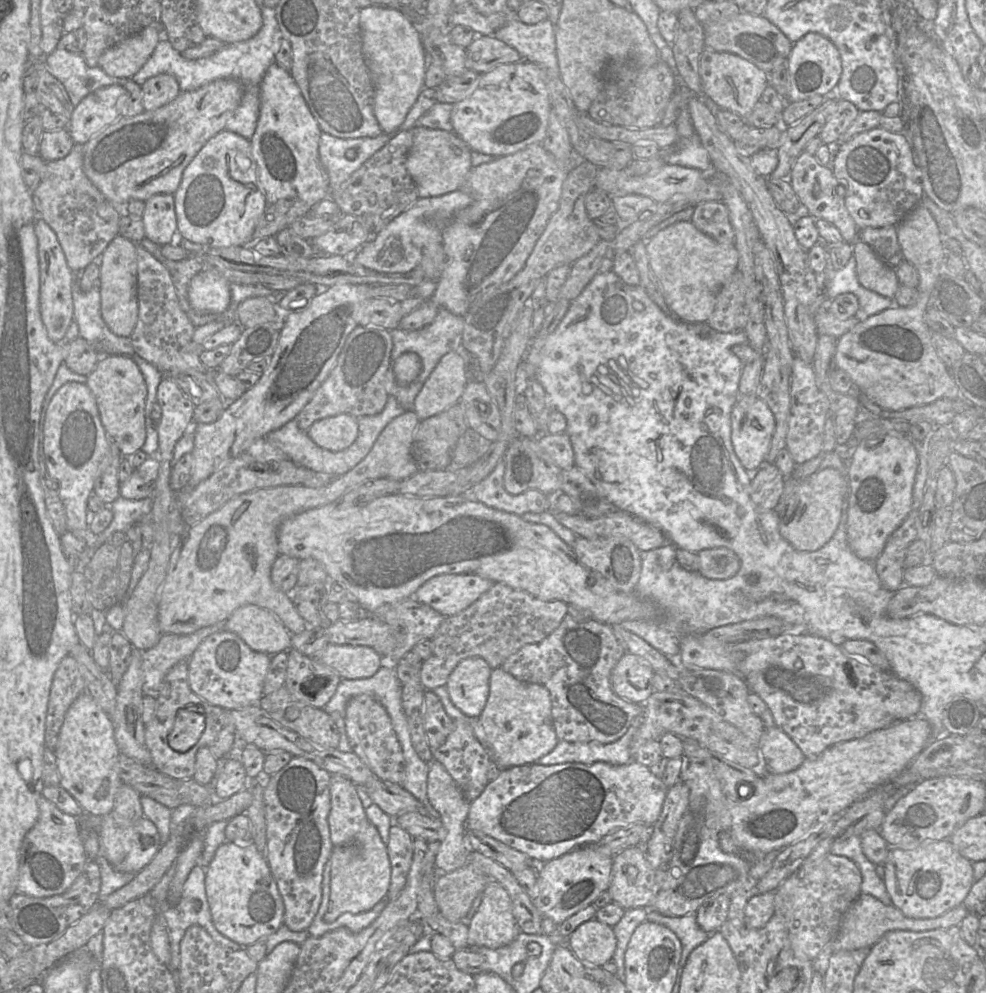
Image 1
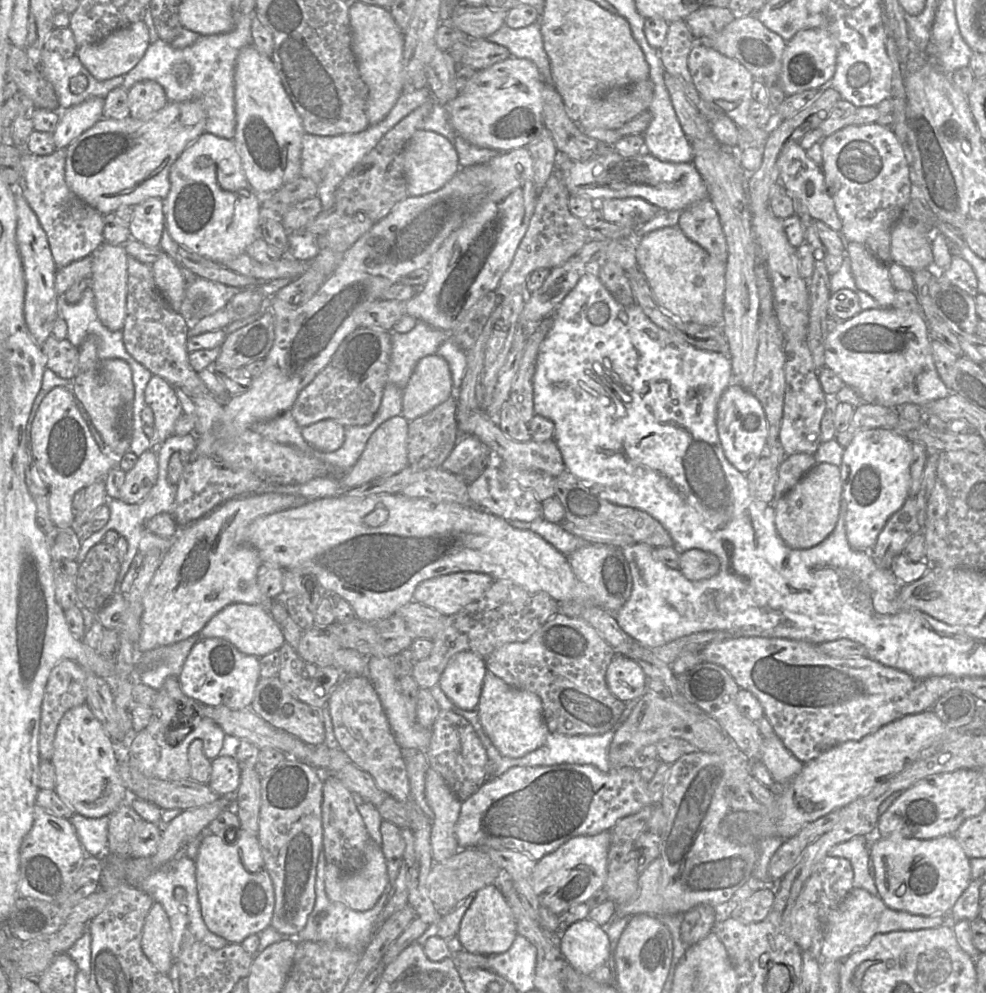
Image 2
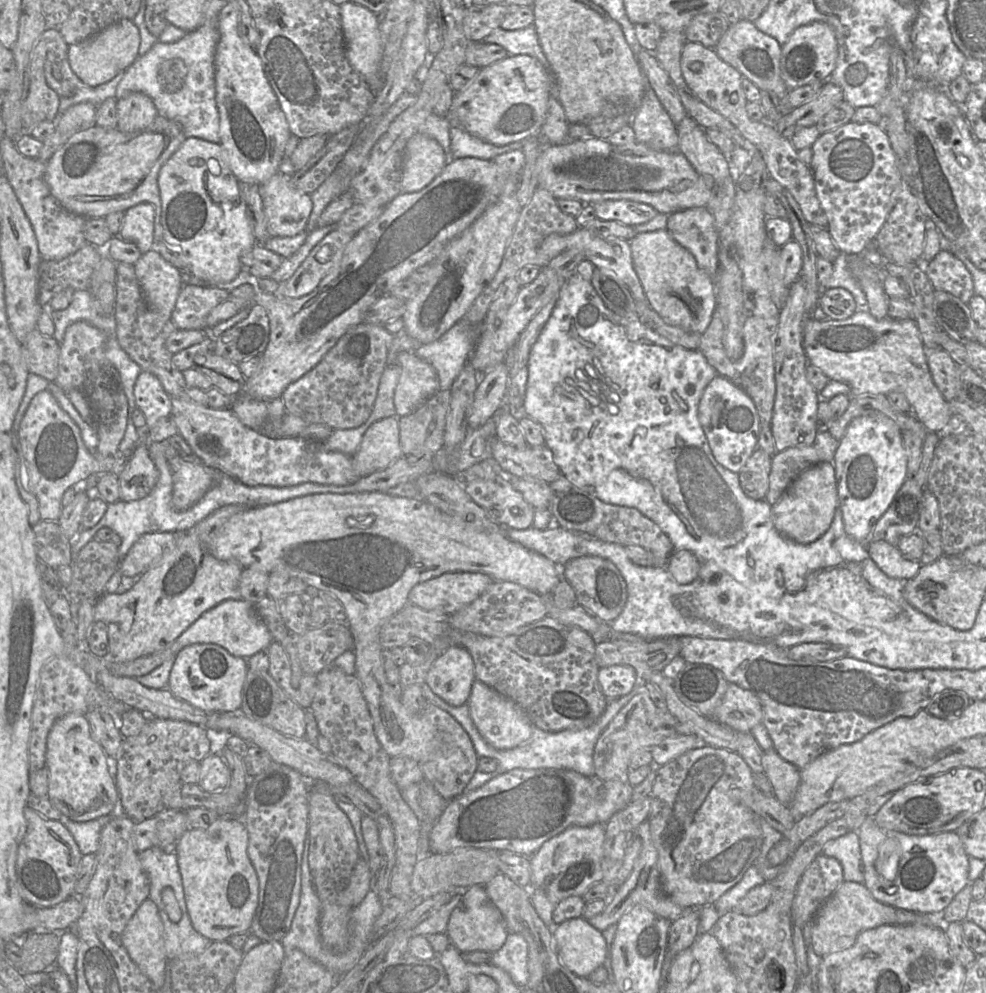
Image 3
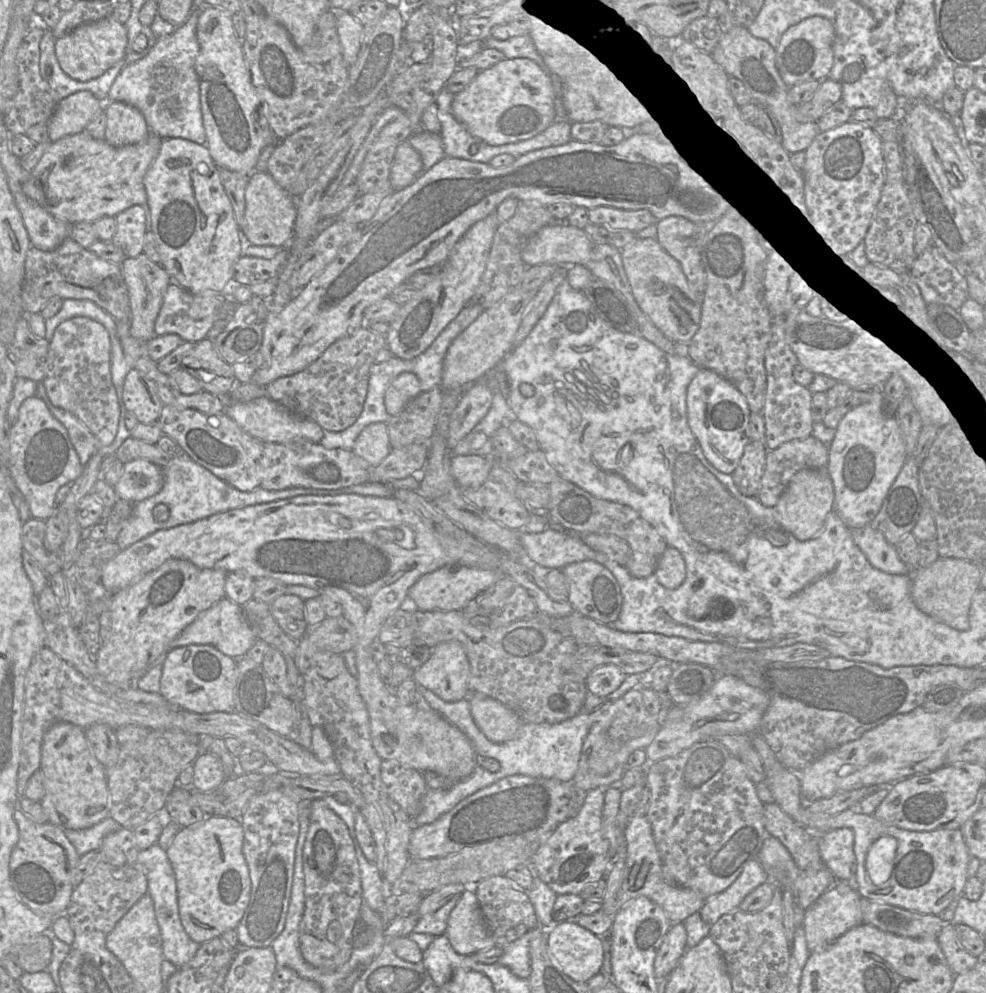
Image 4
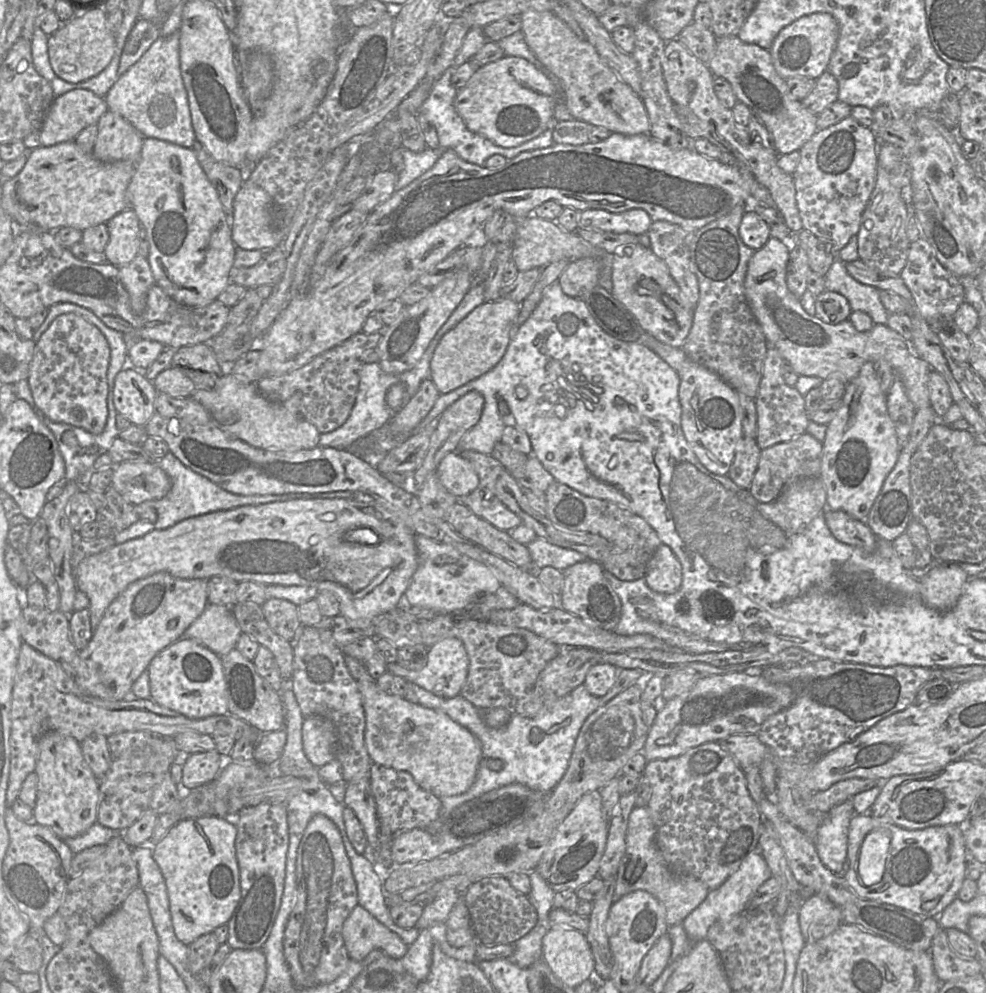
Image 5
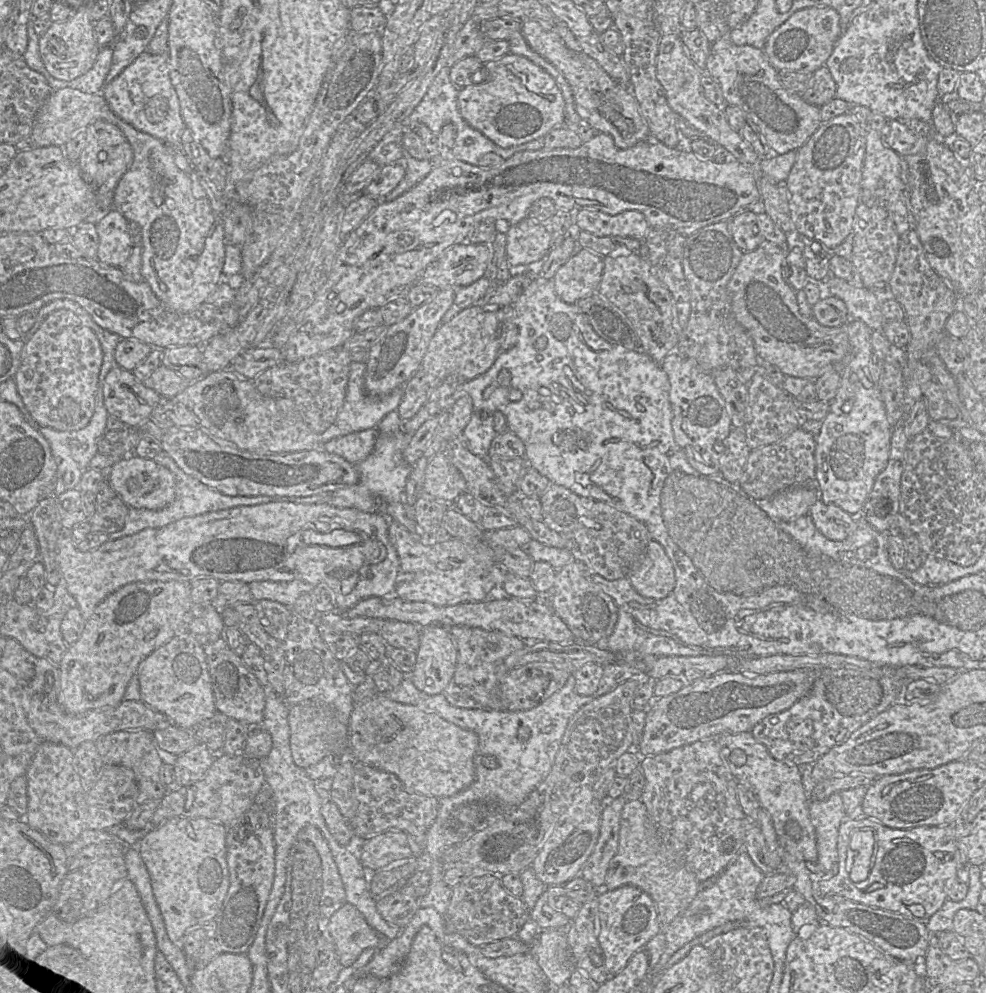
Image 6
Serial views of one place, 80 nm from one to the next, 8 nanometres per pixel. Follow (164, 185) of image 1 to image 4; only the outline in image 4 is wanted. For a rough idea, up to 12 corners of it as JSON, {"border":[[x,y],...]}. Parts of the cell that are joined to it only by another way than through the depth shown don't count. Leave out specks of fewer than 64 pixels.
{"border":[[163,138],[49,146],[22,190],[70,225],[147,207]]}

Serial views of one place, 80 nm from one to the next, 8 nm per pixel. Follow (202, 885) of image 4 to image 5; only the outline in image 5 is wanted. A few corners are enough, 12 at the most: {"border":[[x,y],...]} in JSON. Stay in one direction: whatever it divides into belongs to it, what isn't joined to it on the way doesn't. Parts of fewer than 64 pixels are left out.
{"border":[[226,818],[175,823],[153,846],[189,945],[241,896]]}

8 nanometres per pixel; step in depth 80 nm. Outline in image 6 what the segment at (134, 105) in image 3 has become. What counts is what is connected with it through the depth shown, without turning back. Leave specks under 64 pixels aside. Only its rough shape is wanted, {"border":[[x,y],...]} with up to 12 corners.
{"border":[[112,123],[85,131],[77,163],[95,198],[85,222],[112,210],[134,153]]}

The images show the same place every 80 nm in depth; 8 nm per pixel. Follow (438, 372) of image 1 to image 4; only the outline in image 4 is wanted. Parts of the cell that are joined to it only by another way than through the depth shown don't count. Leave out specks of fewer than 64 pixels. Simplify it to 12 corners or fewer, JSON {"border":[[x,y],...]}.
{"border":[[410,372],[399,375],[385,393],[391,416],[400,414],[420,393]]}

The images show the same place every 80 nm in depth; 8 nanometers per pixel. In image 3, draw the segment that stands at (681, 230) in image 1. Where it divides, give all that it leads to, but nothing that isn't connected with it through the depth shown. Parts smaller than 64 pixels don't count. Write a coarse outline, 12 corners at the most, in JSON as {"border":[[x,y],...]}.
{"border":[[667,230],[636,235],[634,269],[667,324],[704,333],[714,278]]}

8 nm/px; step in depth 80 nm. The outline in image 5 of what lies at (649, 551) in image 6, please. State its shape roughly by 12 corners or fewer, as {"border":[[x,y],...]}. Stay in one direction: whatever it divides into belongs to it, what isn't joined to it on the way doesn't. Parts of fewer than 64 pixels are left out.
{"border":[[661,544],[644,575],[647,586],[673,594],[681,586],[682,565]]}

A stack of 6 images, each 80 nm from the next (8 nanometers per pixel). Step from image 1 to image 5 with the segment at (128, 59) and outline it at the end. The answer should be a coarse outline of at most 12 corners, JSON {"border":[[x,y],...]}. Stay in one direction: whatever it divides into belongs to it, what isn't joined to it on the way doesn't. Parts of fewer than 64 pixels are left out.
{"border":[[103,10],[74,16],[48,39],[70,83],[103,71],[116,36]]}

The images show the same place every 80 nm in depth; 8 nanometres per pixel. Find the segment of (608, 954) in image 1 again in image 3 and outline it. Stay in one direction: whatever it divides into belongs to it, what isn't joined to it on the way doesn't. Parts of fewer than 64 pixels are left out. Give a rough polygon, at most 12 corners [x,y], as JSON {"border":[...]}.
{"border":[[583,917],[551,928],[561,962],[580,977],[603,966],[603,933]]}

